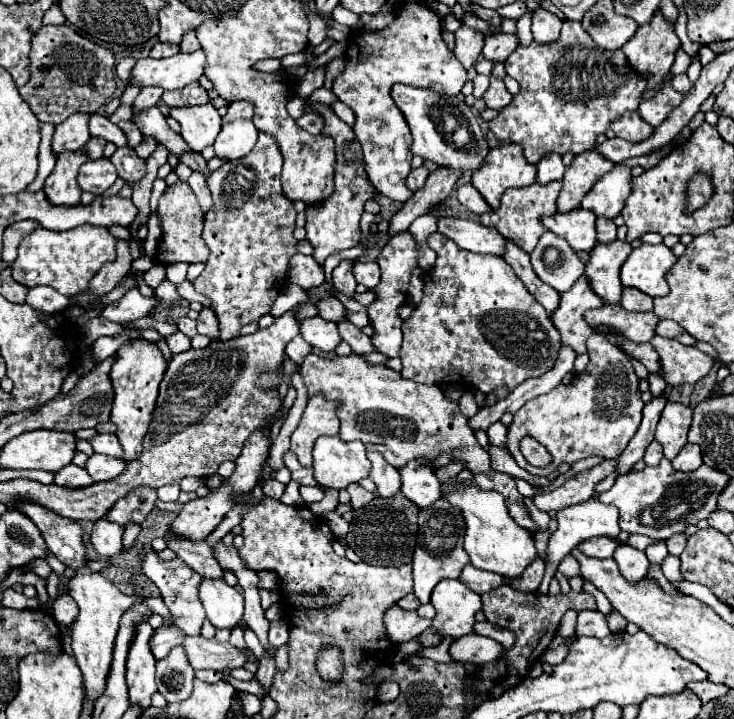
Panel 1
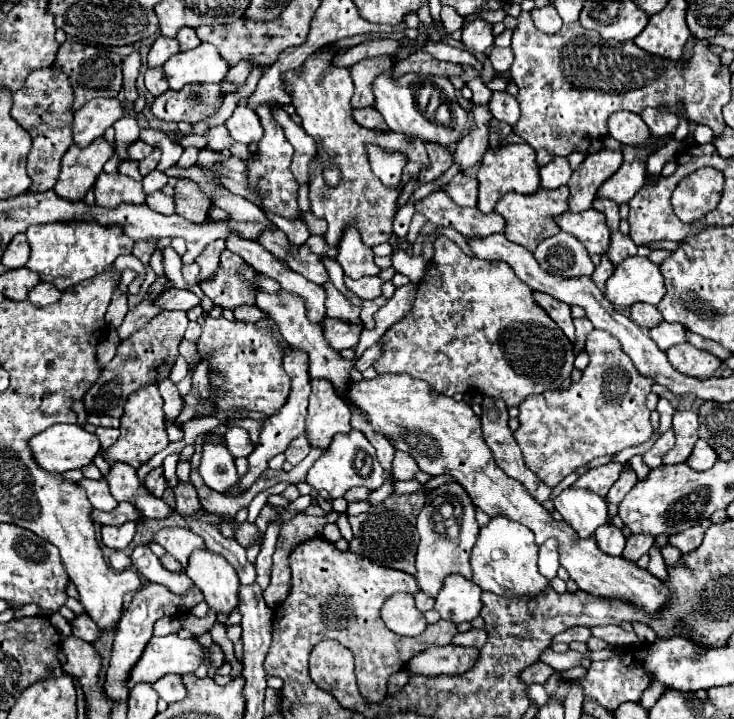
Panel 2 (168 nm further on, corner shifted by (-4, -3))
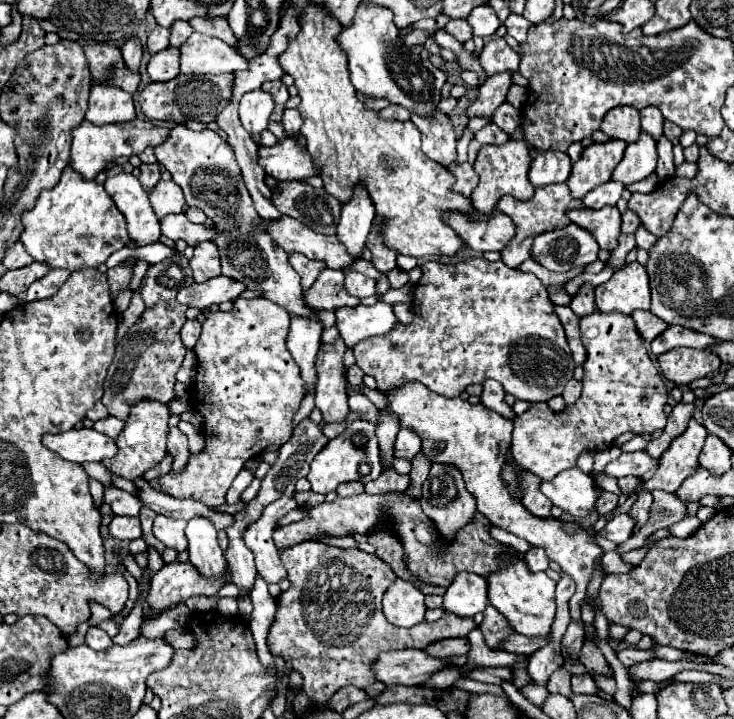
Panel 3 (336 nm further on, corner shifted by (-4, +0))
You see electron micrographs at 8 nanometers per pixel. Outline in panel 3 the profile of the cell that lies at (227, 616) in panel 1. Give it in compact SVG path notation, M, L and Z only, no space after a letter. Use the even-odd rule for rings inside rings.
M192 518L186 526L190 562L200 574L214 578L226 572L226 558L218 546L218 530L208 518Z

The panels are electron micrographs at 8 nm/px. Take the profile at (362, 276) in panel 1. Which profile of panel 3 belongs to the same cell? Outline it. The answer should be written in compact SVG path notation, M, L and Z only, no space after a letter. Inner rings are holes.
M348 270L346 272L346 288L348 288L348 294L356 296L356 298L364 298L364 296L374 296L376 294L376 282L360 272L354 272L354 270Z

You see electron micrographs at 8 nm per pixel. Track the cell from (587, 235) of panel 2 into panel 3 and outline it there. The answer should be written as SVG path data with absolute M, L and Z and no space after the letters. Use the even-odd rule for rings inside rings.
M608 206L600 210L590 210L590 208L570 210L568 218L574 224L590 230L598 240L600 248L604 250L616 248L620 236L620 210L616 206Z

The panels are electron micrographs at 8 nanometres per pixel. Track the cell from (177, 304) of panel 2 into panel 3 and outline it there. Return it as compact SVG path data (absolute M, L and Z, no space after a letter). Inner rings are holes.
M216 276L204 284L192 284L184 290L178 292L178 302L192 306L192 308L210 308L212 304L222 304L222 302L234 302L242 292L244 284L238 280L228 280L228 276Z

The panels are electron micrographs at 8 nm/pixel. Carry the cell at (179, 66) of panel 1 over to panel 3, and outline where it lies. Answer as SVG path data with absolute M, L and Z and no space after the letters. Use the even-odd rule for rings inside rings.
M198 32L180 46L180 52L180 72L184 74L224 74L248 68L248 60L236 48Z

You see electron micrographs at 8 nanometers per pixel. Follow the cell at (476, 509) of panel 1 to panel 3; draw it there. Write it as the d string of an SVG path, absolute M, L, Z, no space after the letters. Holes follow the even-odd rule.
M514 554L514 560L512 560L512 564L508 564L508 568L488 576L490 604L498 612L502 612L502 616L508 620L508 624L514 632L524 634L528 638L550 636L554 614L556 614L554 588L556 588L556 582L552 578L548 578L544 572L538 572L538 574L528 572L520 554Z

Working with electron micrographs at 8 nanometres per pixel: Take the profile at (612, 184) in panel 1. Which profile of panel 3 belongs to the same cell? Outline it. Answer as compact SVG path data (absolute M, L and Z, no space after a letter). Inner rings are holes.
M640 132L640 138L626 146L624 158L616 166L612 180L622 182L624 186L644 180L646 176L650 176L656 170L656 160L658 160L656 140L652 136L648 136L646 132Z

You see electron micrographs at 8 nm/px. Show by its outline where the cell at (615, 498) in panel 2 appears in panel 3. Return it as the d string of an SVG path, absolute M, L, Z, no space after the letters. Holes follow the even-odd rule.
M602 492L602 496L596 500L598 514L608 514L618 506L618 496L612 492Z

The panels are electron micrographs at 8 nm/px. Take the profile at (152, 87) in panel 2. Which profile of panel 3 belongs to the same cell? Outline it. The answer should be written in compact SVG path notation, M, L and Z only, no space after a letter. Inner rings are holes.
M168 46L164 52L158 52L148 62L148 74L152 82L166 82L180 74L180 50Z

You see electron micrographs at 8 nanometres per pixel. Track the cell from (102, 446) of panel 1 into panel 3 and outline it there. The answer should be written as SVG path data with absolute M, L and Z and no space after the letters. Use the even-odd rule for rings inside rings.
M106 416L106 418L98 420L98 422L94 422L92 428L94 428L96 432L102 432L102 434L110 436L110 438L116 438L116 436L122 432L124 422L118 420L118 418L114 418L114 416Z

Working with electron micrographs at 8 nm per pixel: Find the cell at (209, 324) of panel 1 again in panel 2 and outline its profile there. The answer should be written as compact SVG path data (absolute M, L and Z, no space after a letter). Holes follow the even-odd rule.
M206 317L202 325L202 337L198 341L198 351L202 357L210 357L210 369L220 371L224 377L214 379L212 385L220 391L216 393L216 405L220 411L232 411L238 407L262 411L268 417L278 413L286 403L290 381L282 367L282 353L278 341L272 333L258 331L254 323L226 321Z

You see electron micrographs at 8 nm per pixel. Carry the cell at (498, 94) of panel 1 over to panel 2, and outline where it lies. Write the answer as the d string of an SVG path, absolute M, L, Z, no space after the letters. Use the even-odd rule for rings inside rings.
M494 91L490 99L490 111L498 121L514 125L520 119L520 107L516 97L506 91Z

